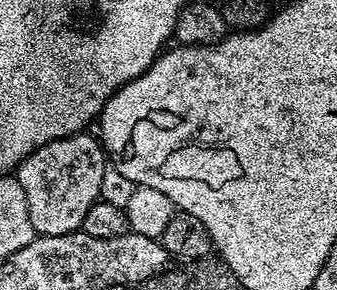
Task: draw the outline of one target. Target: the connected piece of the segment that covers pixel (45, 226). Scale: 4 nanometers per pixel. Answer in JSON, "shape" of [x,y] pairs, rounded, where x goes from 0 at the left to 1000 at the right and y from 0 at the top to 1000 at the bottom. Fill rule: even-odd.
{"shape":[[[267,452],[223,455],[178,483],[122,503],[98,531],[86,531],[59,559],[50,603],[62,628],[62,655],[74,655],[74,697],[86,697],[86,766],[98,766],[98,793],[119,814],[166,814],[205,807],[243,790],[252,734],[294,686],[300,610],[323,572],[315,524],[303,493]]]}

